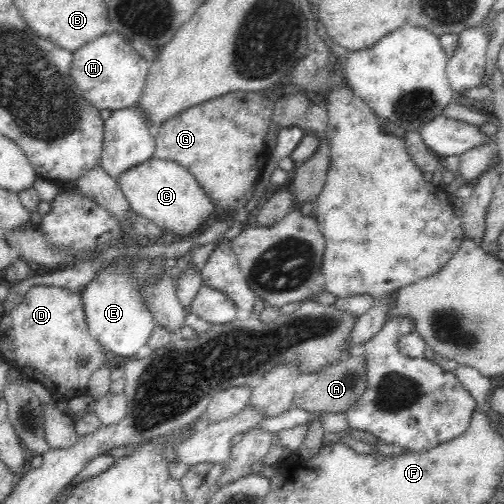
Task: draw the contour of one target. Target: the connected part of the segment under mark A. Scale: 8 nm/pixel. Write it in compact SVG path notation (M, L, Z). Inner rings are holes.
M360 352L341 358L326 370L318 373L316 381L302 394L295 394L292 405L309 413L344 413L358 400L366 388L364 364L364 357Z

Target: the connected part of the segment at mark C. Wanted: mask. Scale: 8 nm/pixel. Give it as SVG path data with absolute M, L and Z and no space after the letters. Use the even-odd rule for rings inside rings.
M152 156L126 169L116 180L132 211L183 240L188 240L192 232L204 229L204 220L214 212L213 201L196 183L194 175L172 160Z

